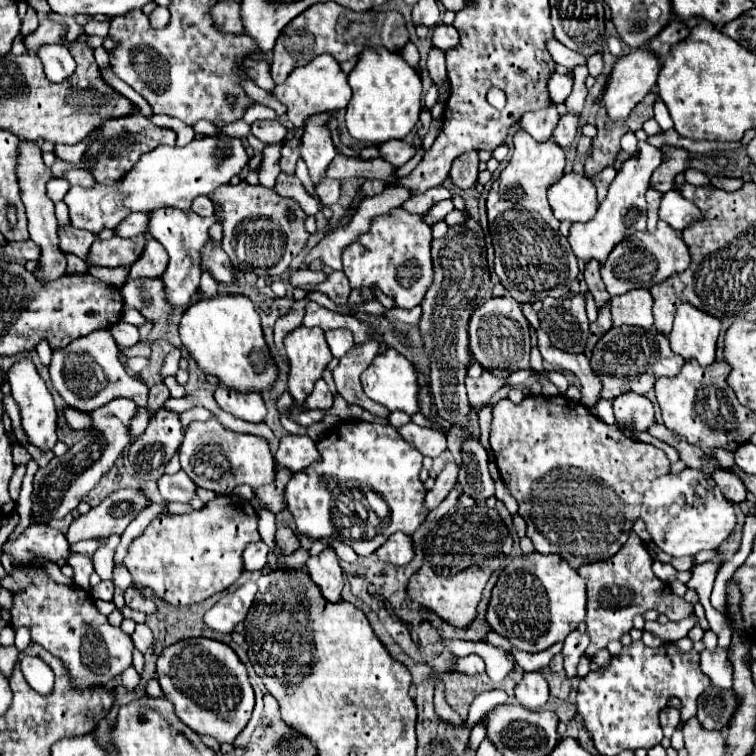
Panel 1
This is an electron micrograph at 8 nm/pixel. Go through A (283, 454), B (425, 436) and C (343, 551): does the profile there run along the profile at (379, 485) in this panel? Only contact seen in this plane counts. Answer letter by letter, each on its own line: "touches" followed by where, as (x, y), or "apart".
A: touches (312, 462)
B: touches (410, 443)
C: touches (347, 544)

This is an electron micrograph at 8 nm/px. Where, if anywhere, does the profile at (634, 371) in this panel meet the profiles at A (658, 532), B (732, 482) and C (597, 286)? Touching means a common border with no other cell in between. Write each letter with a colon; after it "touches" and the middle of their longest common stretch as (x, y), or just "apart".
A: apart
B: apart
C: apart

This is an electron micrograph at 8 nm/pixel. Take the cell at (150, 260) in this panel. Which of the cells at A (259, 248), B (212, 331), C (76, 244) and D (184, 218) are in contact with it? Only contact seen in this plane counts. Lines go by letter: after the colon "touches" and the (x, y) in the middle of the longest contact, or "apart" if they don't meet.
A: apart
B: apart
C: apart
D: touches (164, 249)

